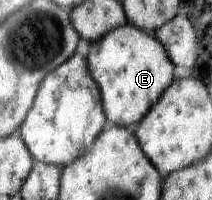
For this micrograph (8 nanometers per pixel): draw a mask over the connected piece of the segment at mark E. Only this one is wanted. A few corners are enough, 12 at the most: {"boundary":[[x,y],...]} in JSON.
{"boundary":[[128,22],[86,62],[108,125],[131,132],[174,80],[154,34]]}

